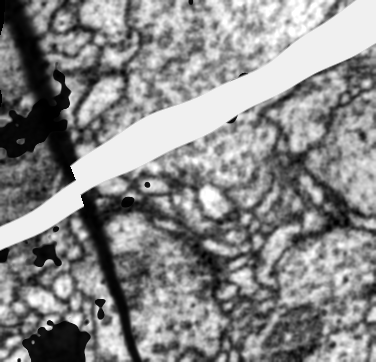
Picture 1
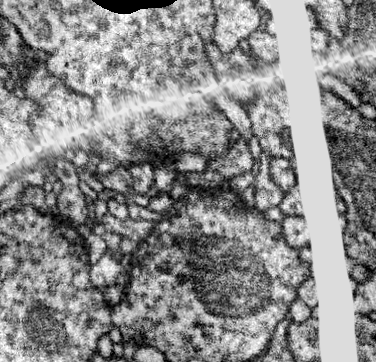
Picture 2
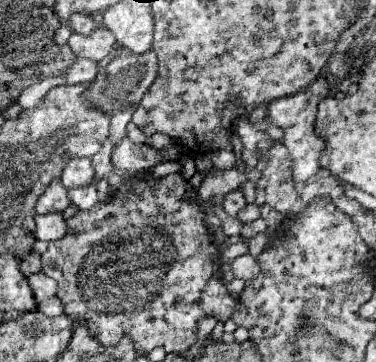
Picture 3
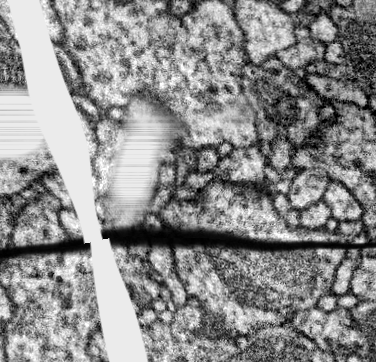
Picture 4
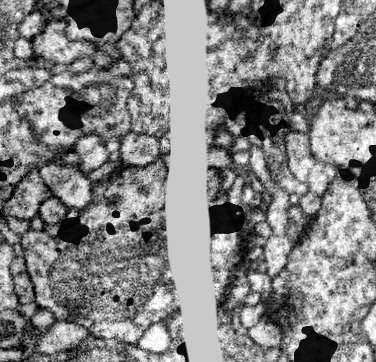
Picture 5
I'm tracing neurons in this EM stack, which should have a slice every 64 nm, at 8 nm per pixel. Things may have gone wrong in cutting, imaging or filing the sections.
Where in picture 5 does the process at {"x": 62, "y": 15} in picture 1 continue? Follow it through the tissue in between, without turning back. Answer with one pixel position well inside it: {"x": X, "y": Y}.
{"x": 33, "y": 25}

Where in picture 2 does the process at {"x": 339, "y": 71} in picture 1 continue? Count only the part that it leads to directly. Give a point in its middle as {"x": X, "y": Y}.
{"x": 61, "y": 112}

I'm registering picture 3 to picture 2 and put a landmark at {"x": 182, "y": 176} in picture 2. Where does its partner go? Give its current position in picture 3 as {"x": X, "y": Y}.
{"x": 171, "y": 171}

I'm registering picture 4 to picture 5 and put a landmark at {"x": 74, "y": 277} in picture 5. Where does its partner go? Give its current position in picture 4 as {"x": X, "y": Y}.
{"x": 295, "y": 263}

